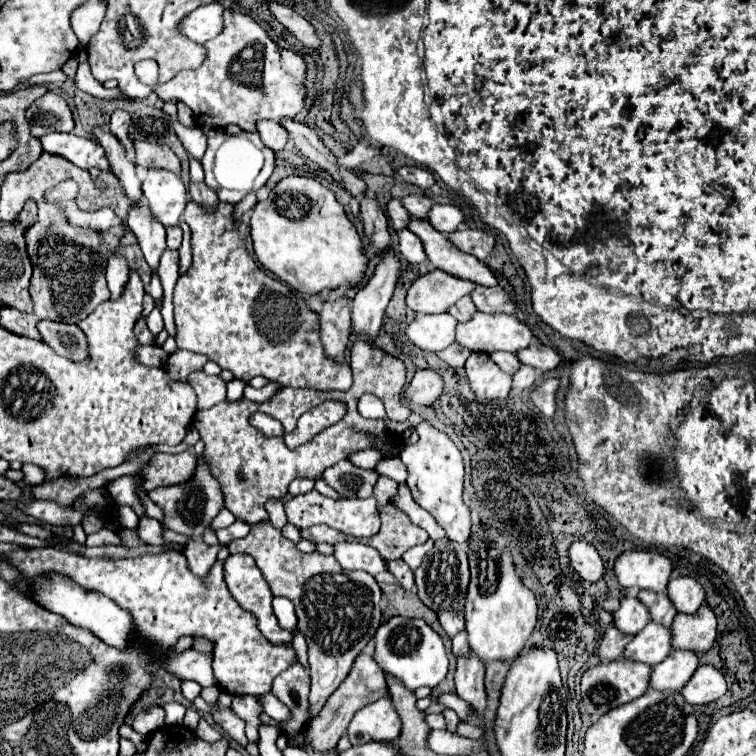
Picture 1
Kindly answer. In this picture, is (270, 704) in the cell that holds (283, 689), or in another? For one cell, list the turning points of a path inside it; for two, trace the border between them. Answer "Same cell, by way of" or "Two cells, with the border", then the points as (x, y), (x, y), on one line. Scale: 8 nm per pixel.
Two cells, with the border (271, 691), (275, 698), (278, 698), (287, 706), (290, 712), (287, 720), (279, 722)

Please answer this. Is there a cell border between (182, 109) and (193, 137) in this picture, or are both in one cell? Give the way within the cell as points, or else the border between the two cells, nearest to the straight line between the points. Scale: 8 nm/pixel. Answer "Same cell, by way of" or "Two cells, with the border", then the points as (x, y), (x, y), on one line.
Two cells, with the border (176, 118), (183, 126), (188, 126), (189, 128), (196, 127)

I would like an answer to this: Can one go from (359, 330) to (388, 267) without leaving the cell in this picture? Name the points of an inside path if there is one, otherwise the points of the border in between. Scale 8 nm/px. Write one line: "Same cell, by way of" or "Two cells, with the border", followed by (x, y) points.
Same cell, by way of (366, 307)

